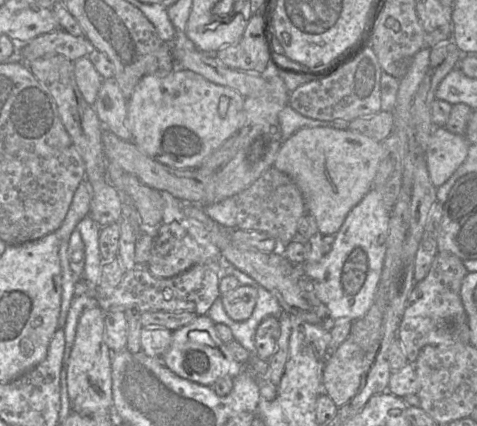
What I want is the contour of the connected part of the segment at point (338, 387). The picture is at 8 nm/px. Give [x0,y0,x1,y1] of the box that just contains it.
[323,336,366,407]

